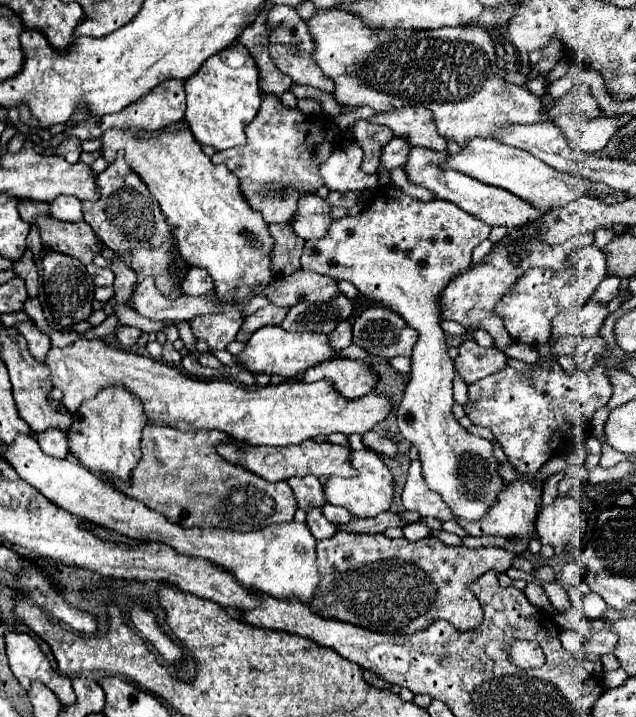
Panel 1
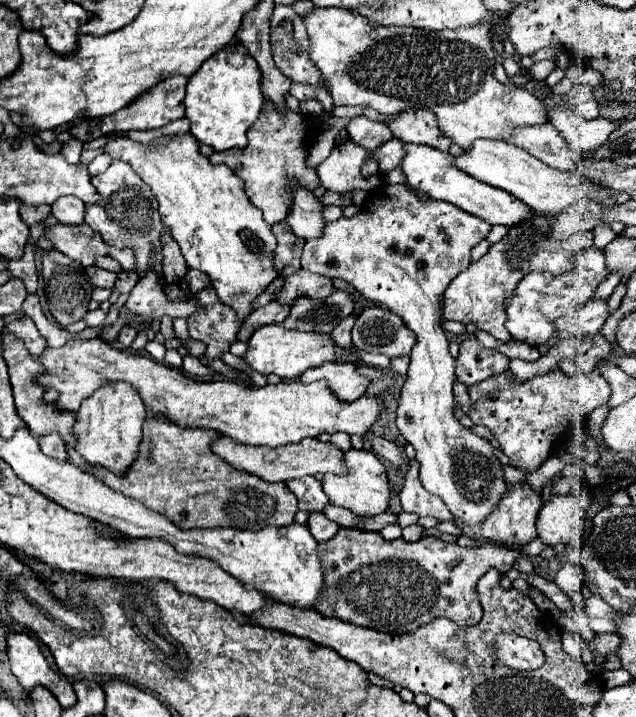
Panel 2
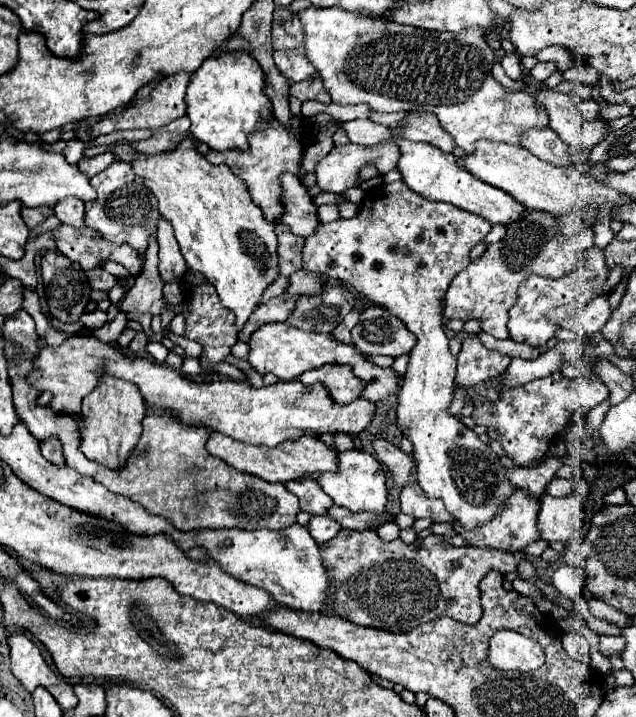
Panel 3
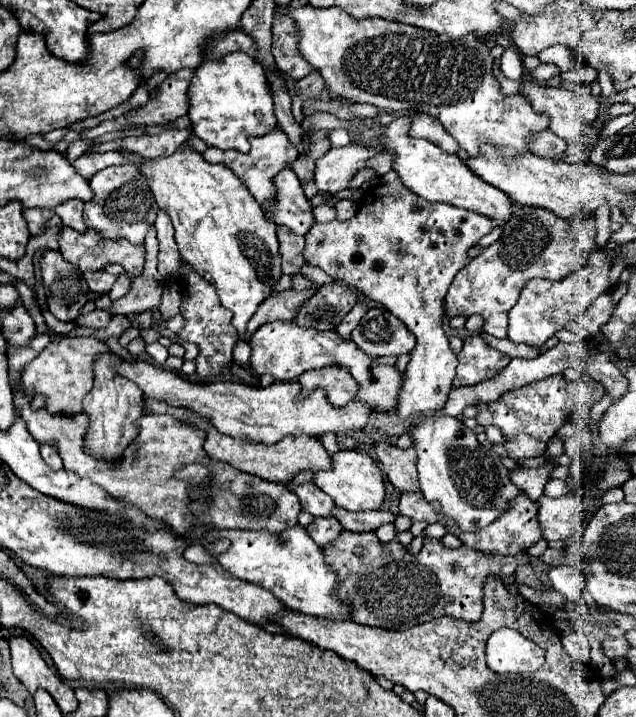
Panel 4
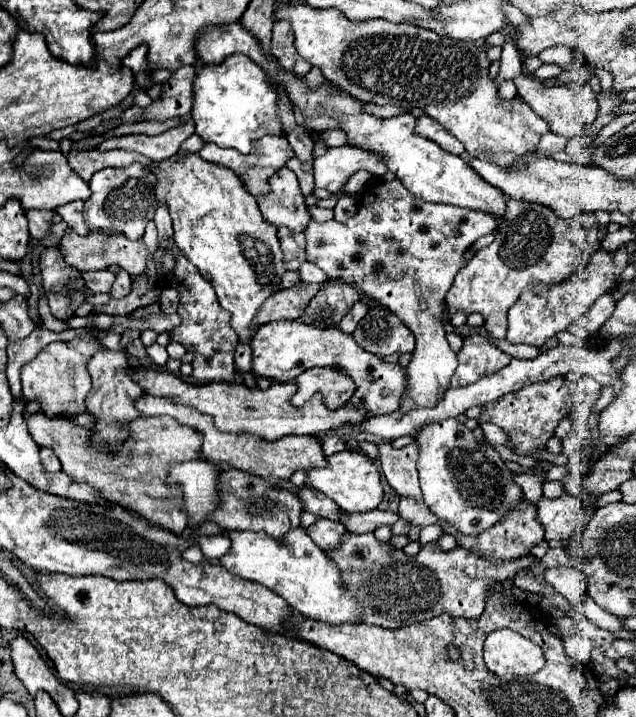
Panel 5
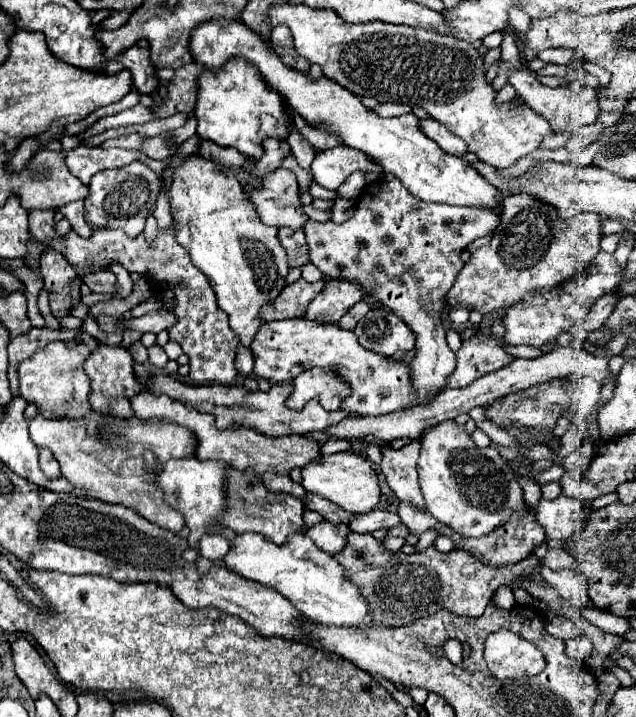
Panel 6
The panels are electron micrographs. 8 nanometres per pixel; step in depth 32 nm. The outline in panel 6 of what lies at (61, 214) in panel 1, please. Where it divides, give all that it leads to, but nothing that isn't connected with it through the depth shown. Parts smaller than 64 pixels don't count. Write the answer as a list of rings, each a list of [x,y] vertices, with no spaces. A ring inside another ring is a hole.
[[[78,200],[78,202],[72,202],[72,204],[66,204],[60,208],[60,212],[64,214],[64,218],[70,222],[72,230],[84,238],[88,238],[92,234],[92,228],[86,224],[84,220],[84,202]]]

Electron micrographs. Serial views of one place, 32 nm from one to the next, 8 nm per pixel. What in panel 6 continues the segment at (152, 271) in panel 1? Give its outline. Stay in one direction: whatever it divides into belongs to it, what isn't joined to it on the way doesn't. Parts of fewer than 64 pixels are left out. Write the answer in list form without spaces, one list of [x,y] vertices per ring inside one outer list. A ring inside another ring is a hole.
[[[132,162],[124,168],[102,170],[92,176],[88,188],[90,194],[84,200],[84,216],[92,228],[120,228],[130,238],[136,238],[146,224],[146,218],[156,208],[156,198],[160,190],[160,176],[154,174],[146,164]]]

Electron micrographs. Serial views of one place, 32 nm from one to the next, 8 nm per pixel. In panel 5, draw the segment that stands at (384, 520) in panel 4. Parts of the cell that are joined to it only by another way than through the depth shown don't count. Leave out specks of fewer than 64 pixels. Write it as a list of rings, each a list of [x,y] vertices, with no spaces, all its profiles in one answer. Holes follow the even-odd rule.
[[[370,510],[370,512],[354,512],[340,518],[340,522],[346,526],[346,530],[364,534],[364,532],[374,532],[380,526],[392,526],[398,520],[398,514],[392,512],[382,512],[382,510]]]

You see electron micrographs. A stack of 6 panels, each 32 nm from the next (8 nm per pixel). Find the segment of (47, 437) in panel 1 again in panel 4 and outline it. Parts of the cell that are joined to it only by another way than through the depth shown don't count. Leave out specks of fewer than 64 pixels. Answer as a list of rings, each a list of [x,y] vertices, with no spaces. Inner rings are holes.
[[[42,444],[40,446],[40,452],[42,452],[42,458],[48,462],[48,466],[60,470],[62,468],[62,458],[58,454],[58,448],[54,444]]]

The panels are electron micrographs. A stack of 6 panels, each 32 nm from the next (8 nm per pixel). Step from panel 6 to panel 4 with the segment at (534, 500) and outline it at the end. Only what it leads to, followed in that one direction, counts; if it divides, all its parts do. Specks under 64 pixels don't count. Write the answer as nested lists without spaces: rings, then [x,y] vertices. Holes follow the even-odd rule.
[[[546,460],[546,464],[540,468],[522,468],[520,466],[520,468],[510,470],[510,478],[512,478],[512,484],[520,488],[528,498],[538,500],[544,494],[544,486],[550,480],[550,474],[556,466],[558,464],[554,460]]]

